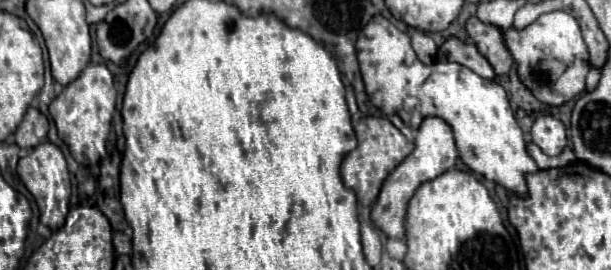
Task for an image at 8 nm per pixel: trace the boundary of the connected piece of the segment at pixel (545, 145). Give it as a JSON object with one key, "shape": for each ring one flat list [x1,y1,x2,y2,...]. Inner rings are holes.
{"shape":[[543,114,535,120,531,128,531,140,547,154,547,156,557,156,565,144,567,144,567,132,561,120]]}

